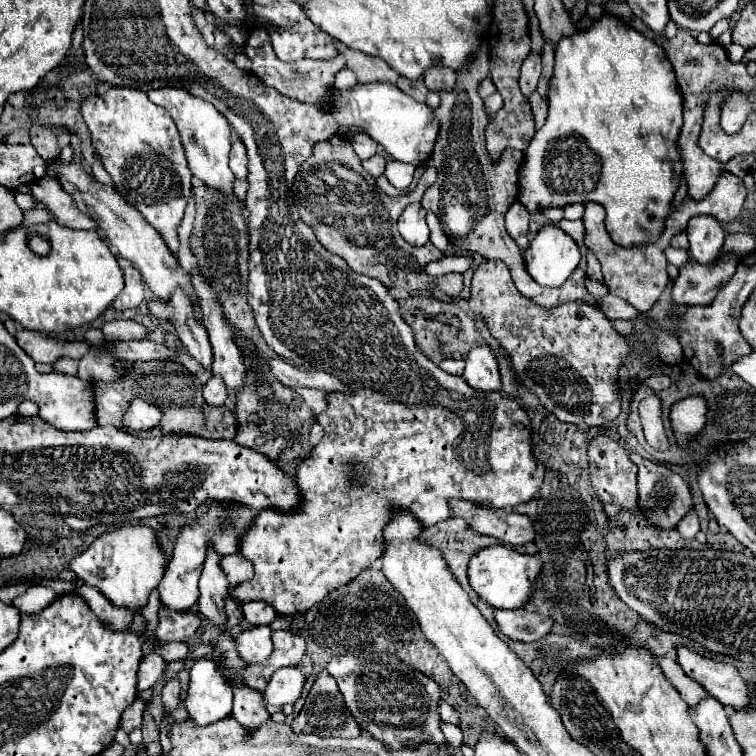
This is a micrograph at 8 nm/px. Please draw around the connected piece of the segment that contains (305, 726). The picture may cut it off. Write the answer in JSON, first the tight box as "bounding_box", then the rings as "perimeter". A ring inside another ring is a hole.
{"bounding_box":[291,669,361,739],"perimeter":[[[321,669],[321,673],[317,675],[317,679],[315,679],[315,683],[307,695],[305,705],[303,705],[301,713],[293,719],[291,727],[295,733],[313,733],[319,737],[345,737],[347,739],[347,737],[359,737],[361,735],[359,725],[349,715],[349,711],[343,703],[343,697],[335,685],[335,679],[325,669]]]}

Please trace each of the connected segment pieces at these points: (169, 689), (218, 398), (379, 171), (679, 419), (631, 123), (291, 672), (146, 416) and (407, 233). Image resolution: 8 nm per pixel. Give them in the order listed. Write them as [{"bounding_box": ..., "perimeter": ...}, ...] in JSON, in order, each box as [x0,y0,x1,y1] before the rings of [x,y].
[{"bounding_box":[163,677,181,709],"perimeter":[[[171,677],[165,687],[163,687],[163,703],[165,703],[165,709],[175,709],[179,705],[179,691],[181,691],[181,685],[179,685],[179,679],[177,677]]]},{"bounding_box":[203,377,227,407],"perimeter":[[[211,377],[205,385],[203,385],[203,397],[207,405],[215,405],[221,407],[227,401],[227,389],[225,383],[219,377]]]},{"bounding_box":[361,155,385,177],"perimeter":[[[373,155],[373,157],[369,157],[369,159],[365,159],[361,165],[363,165],[363,169],[365,171],[369,171],[373,177],[379,177],[379,175],[383,175],[383,171],[385,171],[385,157],[383,155]]]},{"bounding_box":[671,395,705,443],"perimeter":[[[699,395],[683,399],[671,407],[671,423],[679,443],[685,443],[693,433],[699,433],[705,423],[705,411],[705,399]]]},{"bounding_box":[519,15,683,247],"perimeter":[[[601,15],[589,27],[577,29],[577,33],[573,33],[569,37],[561,37],[561,41],[557,43],[555,67],[553,67],[553,77],[549,81],[547,99],[549,99],[547,121],[541,129],[535,131],[529,147],[523,153],[523,165],[519,169],[519,201],[525,205],[529,215],[543,213],[545,209],[551,209],[551,207],[565,207],[569,203],[597,201],[607,211],[605,225],[617,245],[629,247],[629,245],[645,243],[645,241],[655,241],[659,237],[659,233],[663,231],[663,223],[665,223],[665,217],[669,215],[671,199],[679,187],[679,177],[681,177],[681,161],[679,161],[679,153],[675,149],[675,141],[677,141],[679,129],[683,125],[683,99],[681,99],[681,91],[679,91],[673,67],[671,67],[665,51],[651,37],[629,27],[621,19],[617,19],[613,15]]]},{"bounding_box":[263,667,305,707],"perimeter":[[[295,667],[277,669],[277,673],[273,673],[269,685],[263,691],[263,701],[267,705],[279,705],[279,707],[283,707],[285,703],[295,703],[297,697],[301,695],[303,681],[305,681],[303,673]]]},{"bounding_box":[123,399,161,431],"perimeter":[[[133,399],[129,409],[123,415],[123,429],[127,431],[145,431],[153,429],[161,419],[161,409],[155,405],[149,405],[141,399]]]},{"bounding_box":[399,203,429,247],"perimeter":[[[413,203],[409,205],[401,217],[399,217],[399,233],[401,237],[415,245],[415,247],[421,247],[429,241],[429,227],[425,223],[425,209],[419,205],[419,203]]]}]

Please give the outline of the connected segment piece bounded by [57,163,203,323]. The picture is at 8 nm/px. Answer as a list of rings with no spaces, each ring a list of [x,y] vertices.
[[[69,163],[69,165],[61,165],[57,169],[57,181],[61,183],[61,187],[75,199],[77,207],[89,215],[93,221],[97,221],[97,227],[101,227],[101,233],[105,235],[107,243],[113,245],[121,257],[129,259],[143,275],[143,281],[147,283],[147,287],[151,289],[151,293],[161,299],[161,301],[169,301],[175,289],[183,289],[187,293],[187,297],[193,303],[195,309],[195,319],[201,323],[203,321],[203,313],[201,313],[201,305],[199,305],[199,297],[195,295],[193,283],[191,283],[191,275],[179,265],[177,257],[173,253],[169,253],[169,247],[165,245],[163,237],[157,233],[157,229],[153,229],[141,213],[137,213],[135,207],[131,207],[115,189],[113,185],[103,185],[99,181],[95,181],[93,175],[89,175],[79,163]]]

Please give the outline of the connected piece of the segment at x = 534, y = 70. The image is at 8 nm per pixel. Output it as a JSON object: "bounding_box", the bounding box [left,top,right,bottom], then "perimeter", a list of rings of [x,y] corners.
{"bounding_box":[519,53,541,97],"perimeter":[[[533,53],[529,57],[525,57],[523,65],[521,65],[521,77],[519,77],[519,85],[525,97],[529,97],[529,93],[533,93],[537,89],[537,81],[541,77],[541,55]]]}

